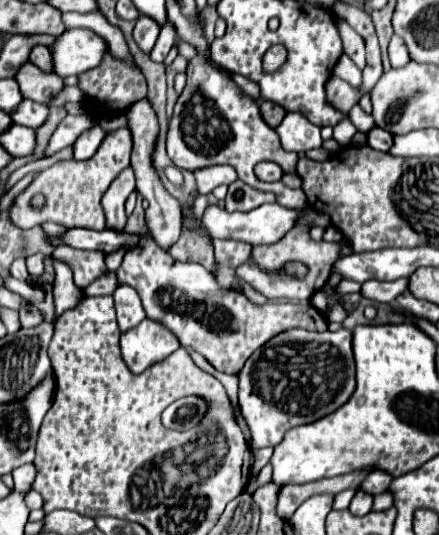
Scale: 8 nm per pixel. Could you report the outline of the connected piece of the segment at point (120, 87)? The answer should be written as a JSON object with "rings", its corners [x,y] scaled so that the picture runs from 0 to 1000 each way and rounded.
{"rings":[[[241,93],[228,123],[219,123],[210,131],[196,131],[191,138],[178,142],[178,164],[200,183],[200,194],[219,198],[219,202],[205,202],[205,213],[219,224],[228,224],[228,221],[237,221],[246,213],[278,213],[301,194],[310,194],[314,187],[333,183],[333,150],[323,142],[319,127],[305,123],[305,120],[296,120],[296,116],[260,108],[251,101],[251,93]]]}

